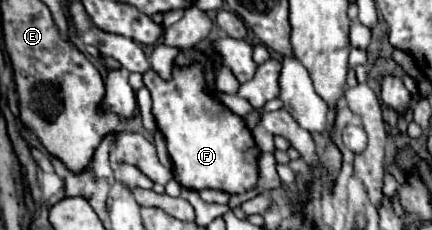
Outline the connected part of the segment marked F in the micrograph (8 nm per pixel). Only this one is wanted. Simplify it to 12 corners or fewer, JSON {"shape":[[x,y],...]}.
{"shape":[[201,65],[143,75],[187,189],[245,193],[259,147]]}

